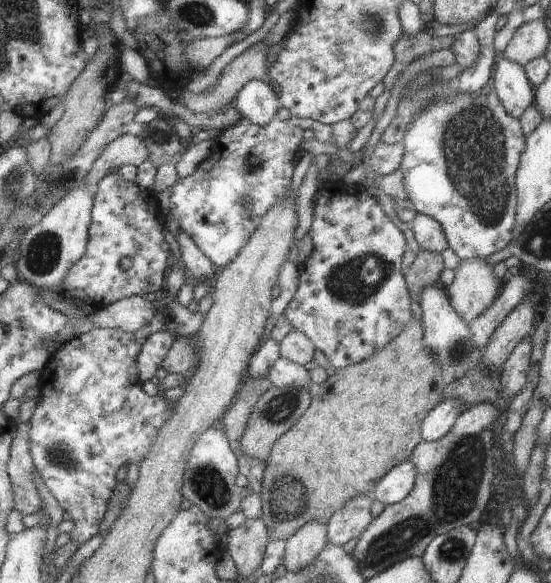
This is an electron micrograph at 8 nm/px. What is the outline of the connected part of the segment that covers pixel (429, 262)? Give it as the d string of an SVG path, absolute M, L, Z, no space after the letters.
M420 251L410 266L411 273L406 276L410 283L411 300L418 304L421 302L421 292L427 286L440 284L441 272L444 270L442 253Z

